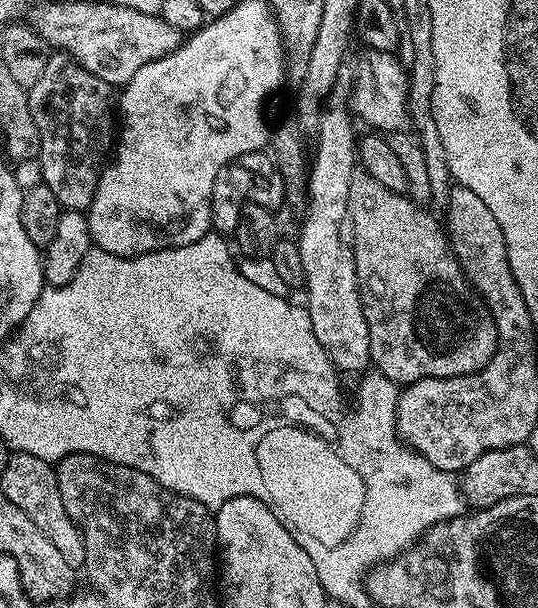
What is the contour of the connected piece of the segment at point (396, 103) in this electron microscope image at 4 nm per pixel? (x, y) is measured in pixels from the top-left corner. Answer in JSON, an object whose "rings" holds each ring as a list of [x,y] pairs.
{"rings":[[[363,48],[361,52],[358,62],[352,65],[354,92],[350,94],[351,114],[361,124],[363,121],[364,124],[371,125],[374,128],[371,130],[382,135],[407,132],[411,128],[406,105],[410,83],[407,66],[393,52],[370,48]]]}

